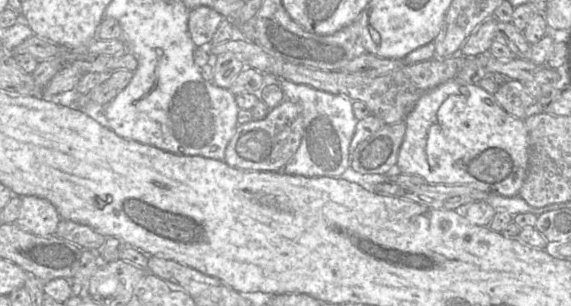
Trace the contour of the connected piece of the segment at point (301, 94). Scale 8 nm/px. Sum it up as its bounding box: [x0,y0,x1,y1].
[263,72,358,177]

